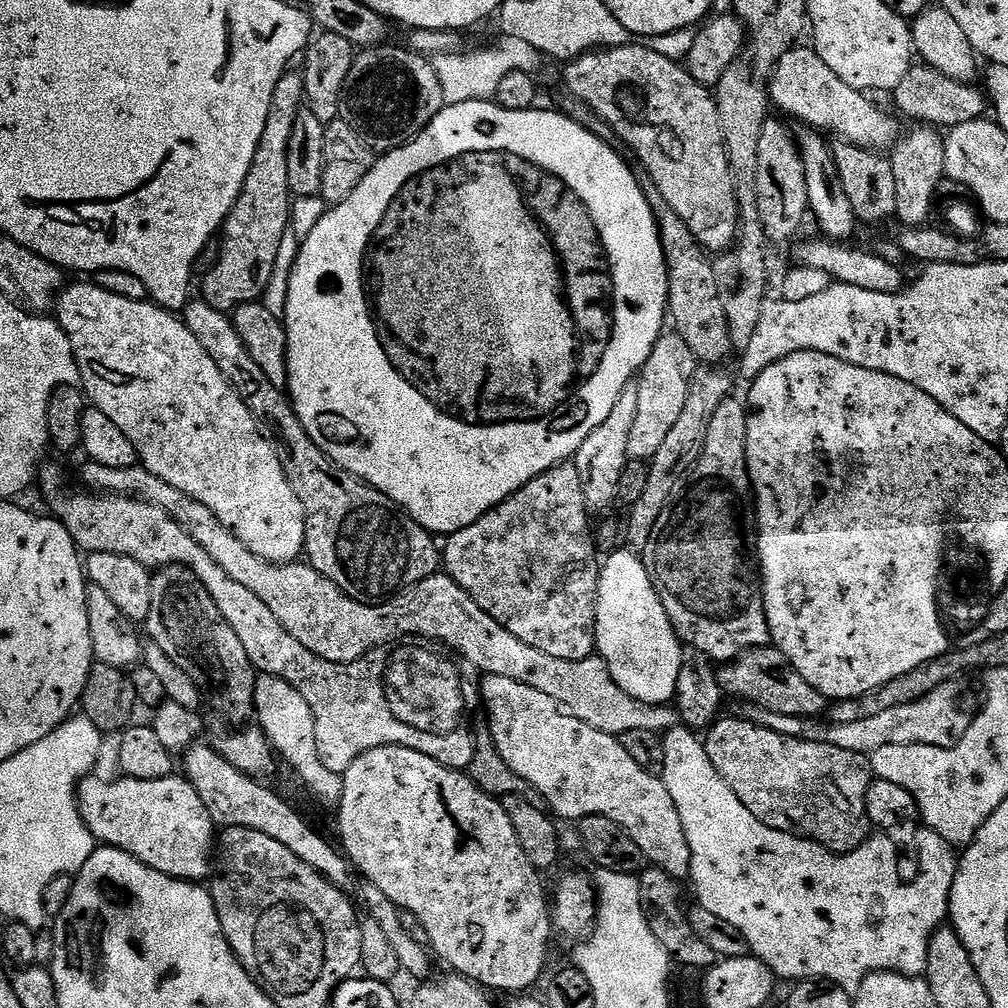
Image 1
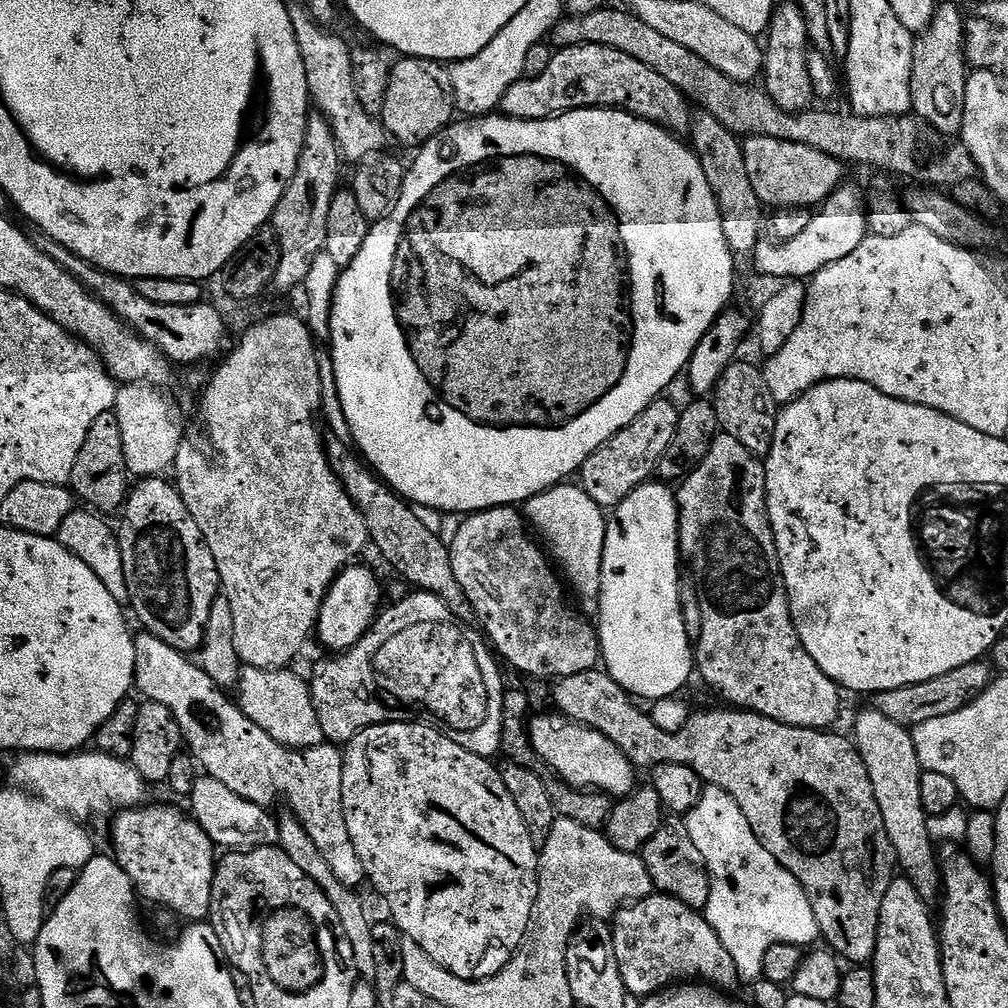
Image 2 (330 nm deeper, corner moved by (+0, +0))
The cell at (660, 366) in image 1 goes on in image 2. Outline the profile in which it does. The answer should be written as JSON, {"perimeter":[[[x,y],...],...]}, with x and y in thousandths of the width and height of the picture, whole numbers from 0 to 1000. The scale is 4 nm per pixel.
{"perimeter":[[[652,395],[625,423],[613,427],[598,444],[581,454],[573,469],[574,483],[593,503],[609,506],[628,486],[648,475],[657,450],[661,450],[661,442],[665,442],[665,435],[669,435],[669,427],[673,427],[674,414],[672,402],[667,402],[663,395]]]}

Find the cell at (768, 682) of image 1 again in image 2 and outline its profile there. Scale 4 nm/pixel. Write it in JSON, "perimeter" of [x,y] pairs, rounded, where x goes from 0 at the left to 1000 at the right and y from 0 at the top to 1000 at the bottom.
{"perimeter":[[[979,658],[959,659],[950,665],[942,665],[942,669],[923,673],[923,677],[911,677],[907,681],[895,681],[891,685],[868,688],[867,702],[868,705],[879,708],[883,716],[891,716],[891,720],[904,724],[915,716],[923,716],[923,712],[938,712],[938,708],[954,704],[963,694],[969,694],[985,674],[985,664]]]}

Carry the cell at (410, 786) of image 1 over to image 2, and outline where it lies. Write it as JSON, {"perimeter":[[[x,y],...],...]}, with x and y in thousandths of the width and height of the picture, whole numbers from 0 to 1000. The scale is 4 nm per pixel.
{"perimeter":[[[424,717],[376,718],[360,722],[351,733],[345,735],[340,747],[339,800],[343,808],[343,823],[347,823],[347,835],[351,835],[351,843],[361,860],[364,876],[369,876],[377,884],[378,891],[385,896],[390,909],[388,912],[393,920],[400,928],[415,935],[415,938],[446,966],[462,972],[492,969],[507,954],[508,948],[515,943],[525,928],[526,918],[530,913],[532,888],[535,885],[534,838],[526,831],[522,815],[518,815],[518,808],[514,808],[514,800],[510,800],[510,792],[506,792],[506,784],[502,784],[498,776],[495,761],[491,757],[488,759],[487,753],[463,746],[436,722]]]}

